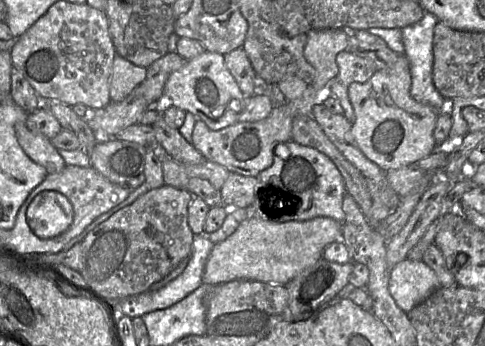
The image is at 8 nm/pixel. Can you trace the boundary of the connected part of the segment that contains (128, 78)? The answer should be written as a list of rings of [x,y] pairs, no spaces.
[[[116,54],[109,83],[110,100],[120,102],[130,95],[146,78],[147,69]]]

